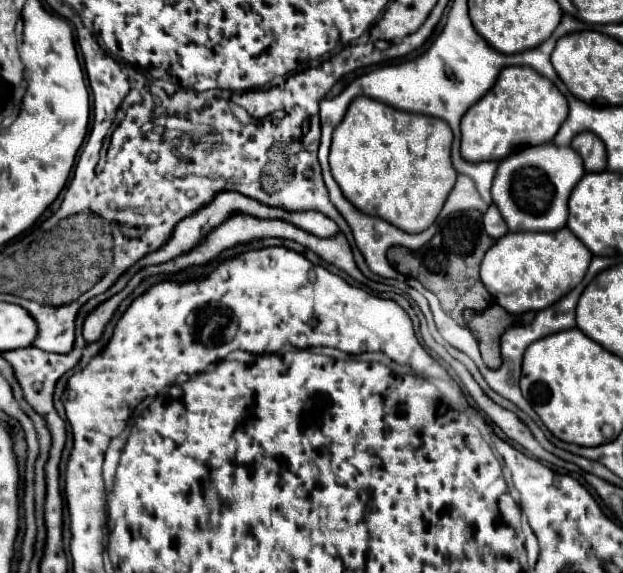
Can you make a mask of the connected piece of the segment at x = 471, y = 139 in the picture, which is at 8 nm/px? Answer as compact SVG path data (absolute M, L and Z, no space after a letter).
M507 66L495 86L461 118L461 156L467 162L501 160L515 150L553 140L567 118L567 100L553 82L527 66Z

